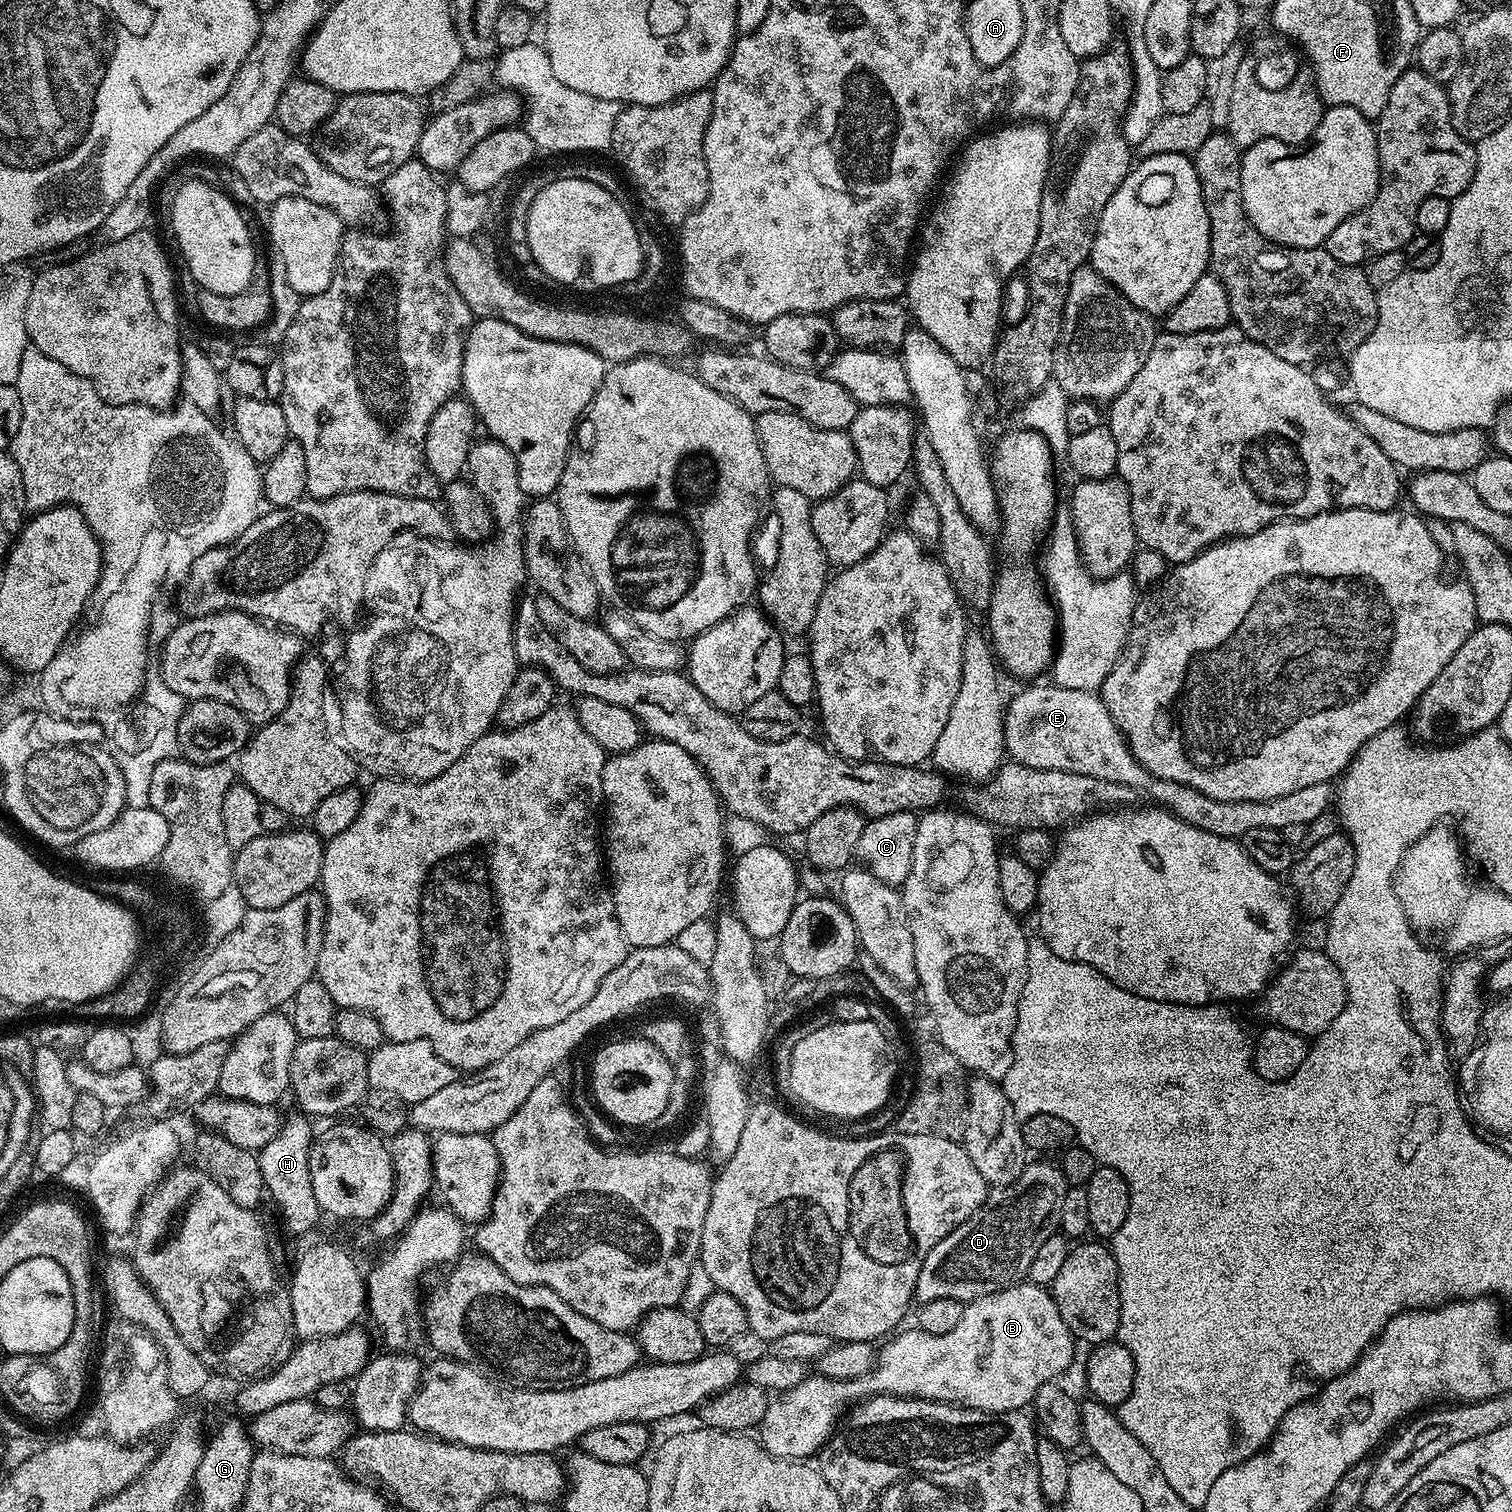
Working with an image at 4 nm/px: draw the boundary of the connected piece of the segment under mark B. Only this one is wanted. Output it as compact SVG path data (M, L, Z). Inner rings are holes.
M1027 1282L1012 1284L1001 1292L967 1301L962 1322L958 1322L950 1334L926 1334L921 1328L909 1328L909 1332L897 1331L879 1345L874 1367L866 1374L853 1380L828 1380L825 1376L812 1374L798 1386L769 1399L766 1418L762 1418L758 1429L760 1445L780 1460L807 1461L815 1457L832 1437L846 1409L870 1396L936 1400L939 1404L958 1404L961 1408L976 1408L979 1412L1024 1410L1035 1401L1043 1384L1053 1383L1071 1366L1072 1355L1078 1347L1072 1331L1066 1322L1062 1322L1062 1314L1058 1314L1058 1306L1051 1291L1047 1287Z

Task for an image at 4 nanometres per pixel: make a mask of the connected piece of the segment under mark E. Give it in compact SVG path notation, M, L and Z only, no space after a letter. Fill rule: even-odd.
M1036 682L1033 688L1024 688L1016 697L1007 701L1004 709L1004 746L1007 755L1011 757L1013 761L1022 766L1030 766L1031 768L1037 768L1038 770L1062 770L1063 772L1069 772L1070 774L1086 774L1090 778L1098 778L1099 780L1105 780L1106 782L1118 782L1122 786L1130 786L1136 789L1137 793L1143 794L1144 792L1148 796L1153 796L1155 803L1160 805L1163 809L1171 812L1173 816L1177 816L1178 819L1184 820L1190 826L1198 826L1202 830L1206 830L1210 834L1218 834L1219 836L1227 836L1229 838L1239 838L1246 834L1246 830L1258 830L1259 828L1279 828L1283 830L1286 826L1312 826L1316 819L1323 814L1328 808L1328 803L1333 803L1334 800L1334 788L1331 783L1315 784L1314 786L1305 786L1303 790L1294 790L1294 794L1284 794L1282 798L1274 798L1273 800L1267 800L1266 802L1222 802L1221 800L1215 800L1210 798L1206 794L1202 794L1198 790L1193 788L1187 788L1185 784L1179 784L1178 782L1170 782L1169 780L1157 780L1155 776L1149 774L1142 765L1134 758L1134 754L1130 750L1128 740L1124 737L1124 731L1120 729L1114 722L1114 718L1110 714L1110 710L1106 706L1103 696L1096 692L1087 692L1086 690L1066 690L1062 686L1053 684L1051 682Z

